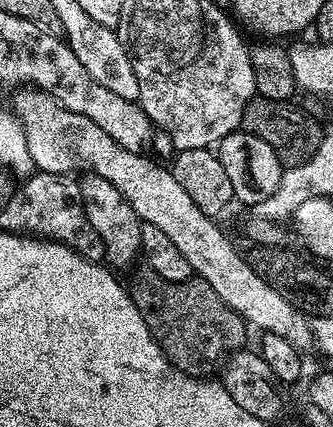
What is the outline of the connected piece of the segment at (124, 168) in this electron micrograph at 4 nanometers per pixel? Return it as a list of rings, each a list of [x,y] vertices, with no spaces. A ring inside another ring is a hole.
[[[39,91],[33,94],[31,108],[20,114],[20,120],[23,123],[23,130],[26,133],[26,143],[30,158],[38,172],[49,174],[75,175],[80,173],[95,173],[109,183],[113,183],[122,197],[133,207],[139,218],[144,224],[160,227],[169,239],[176,244],[177,251],[189,261],[192,272],[209,283],[209,287],[220,296],[225,303],[237,311],[239,317],[247,322],[248,326],[259,328],[263,333],[272,333],[281,335],[281,339],[289,339],[293,347],[300,351],[307,351],[307,348],[314,346],[315,334],[311,329],[311,321],[300,310],[287,301],[273,287],[269,287],[263,279],[246,261],[246,256],[239,253],[232,241],[225,235],[224,231],[216,224],[217,221],[201,211],[186,193],[183,186],[177,182],[172,175],[170,168],[163,167],[153,161],[148,154],[139,154],[131,151],[125,151],[123,147],[108,134],[93,119],[88,119],[85,115],[77,115],[48,97],[47,94]]]

